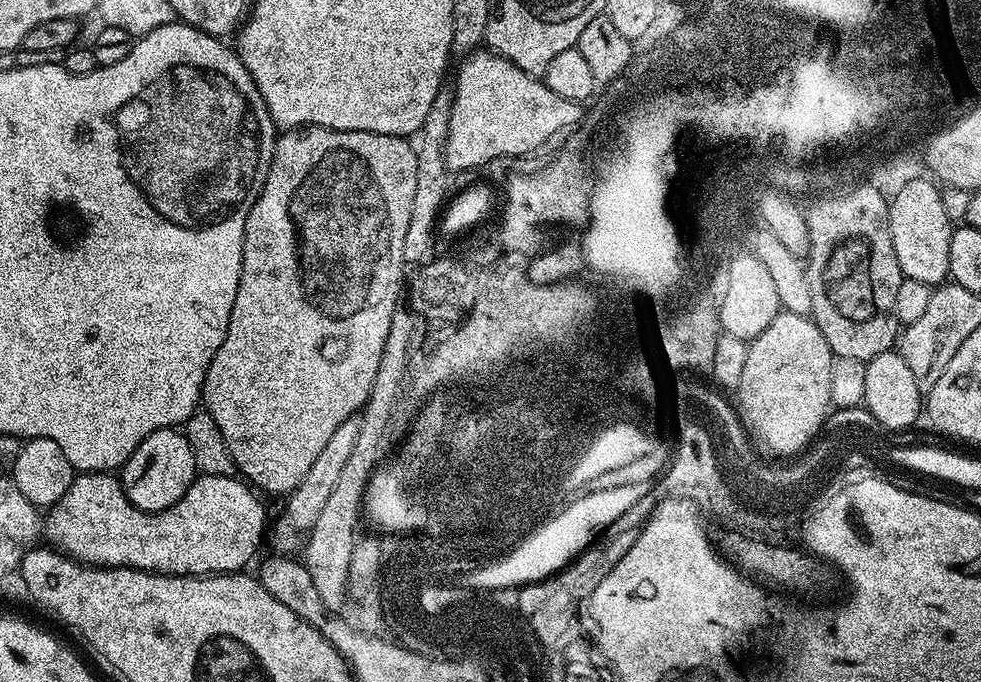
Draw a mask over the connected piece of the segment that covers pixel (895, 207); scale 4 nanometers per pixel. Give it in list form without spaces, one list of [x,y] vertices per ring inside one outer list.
[[[917,178],[906,181],[893,193],[888,205],[888,233],[898,258],[901,277],[939,286],[949,279],[950,238],[954,224],[948,221],[948,212],[940,197],[941,189],[931,179],[928,180]]]

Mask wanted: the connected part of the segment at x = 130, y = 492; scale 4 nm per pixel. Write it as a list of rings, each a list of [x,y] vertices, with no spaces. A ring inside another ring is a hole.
[[[163,428],[154,430],[154,434],[150,434],[150,438],[142,441],[138,450],[130,454],[119,482],[124,487],[128,501],[138,510],[161,512],[183,498],[197,475],[194,450],[190,450],[190,442],[184,437],[183,431]]]

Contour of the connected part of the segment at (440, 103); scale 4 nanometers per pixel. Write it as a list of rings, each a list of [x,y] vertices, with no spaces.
[[[440,91],[438,98],[434,98],[434,106],[430,106],[430,110],[426,113],[422,126],[418,126],[418,130],[414,130],[414,134],[407,137],[410,150],[414,150],[414,162],[418,162],[414,206],[410,206],[410,226],[406,226],[406,238],[402,241],[404,263],[408,266],[421,265],[433,255],[432,239],[438,235],[438,221],[450,196],[450,191],[448,192],[450,169],[444,161],[444,143],[448,137],[451,109],[451,91]]]

